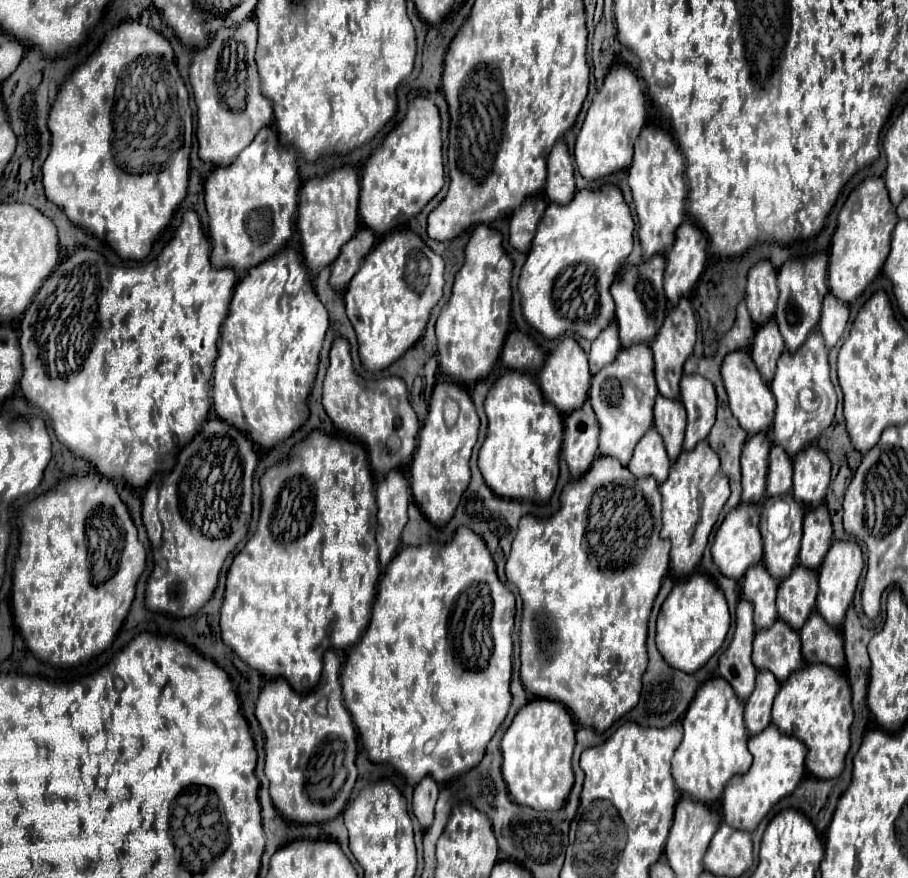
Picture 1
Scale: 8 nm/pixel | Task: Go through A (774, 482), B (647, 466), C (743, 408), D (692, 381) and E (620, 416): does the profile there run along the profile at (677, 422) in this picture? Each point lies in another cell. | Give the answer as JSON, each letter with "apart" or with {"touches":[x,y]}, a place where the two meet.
{"A":"apart","B":{"touches":[663,442]},"C":"apart","D":{"touches":[685,423]},"E":{"touches":[652,409]}}

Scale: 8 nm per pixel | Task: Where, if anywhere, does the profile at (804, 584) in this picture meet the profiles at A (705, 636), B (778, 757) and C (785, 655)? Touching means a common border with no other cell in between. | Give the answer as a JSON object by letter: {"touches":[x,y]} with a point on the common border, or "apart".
{"A":"apart","B":"apart","C":{"touches":[788,624]}}

